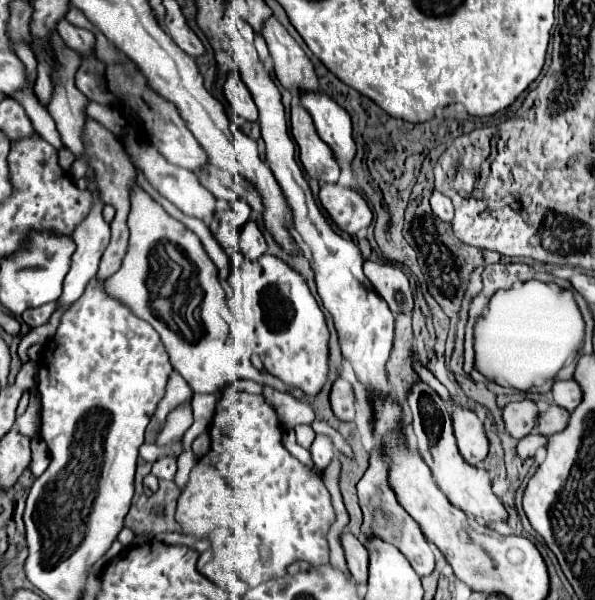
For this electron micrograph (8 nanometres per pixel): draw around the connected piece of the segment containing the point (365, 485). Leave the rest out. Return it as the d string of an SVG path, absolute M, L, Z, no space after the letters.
M379 445L373 447L371 459L369 459L369 469L365 471L363 479L357 485L359 491L359 503L363 509L363 527L361 533L367 537L383 537L385 541L391 541L411 563L411 567L415 569L415 573L419 577L431 575L431 571L435 569L435 557L433 551L427 543L427 539L423 537L419 525L415 525L413 517L399 505L395 493L391 493L391 487L387 485L387 461L383 461L383 453L379 453Z

